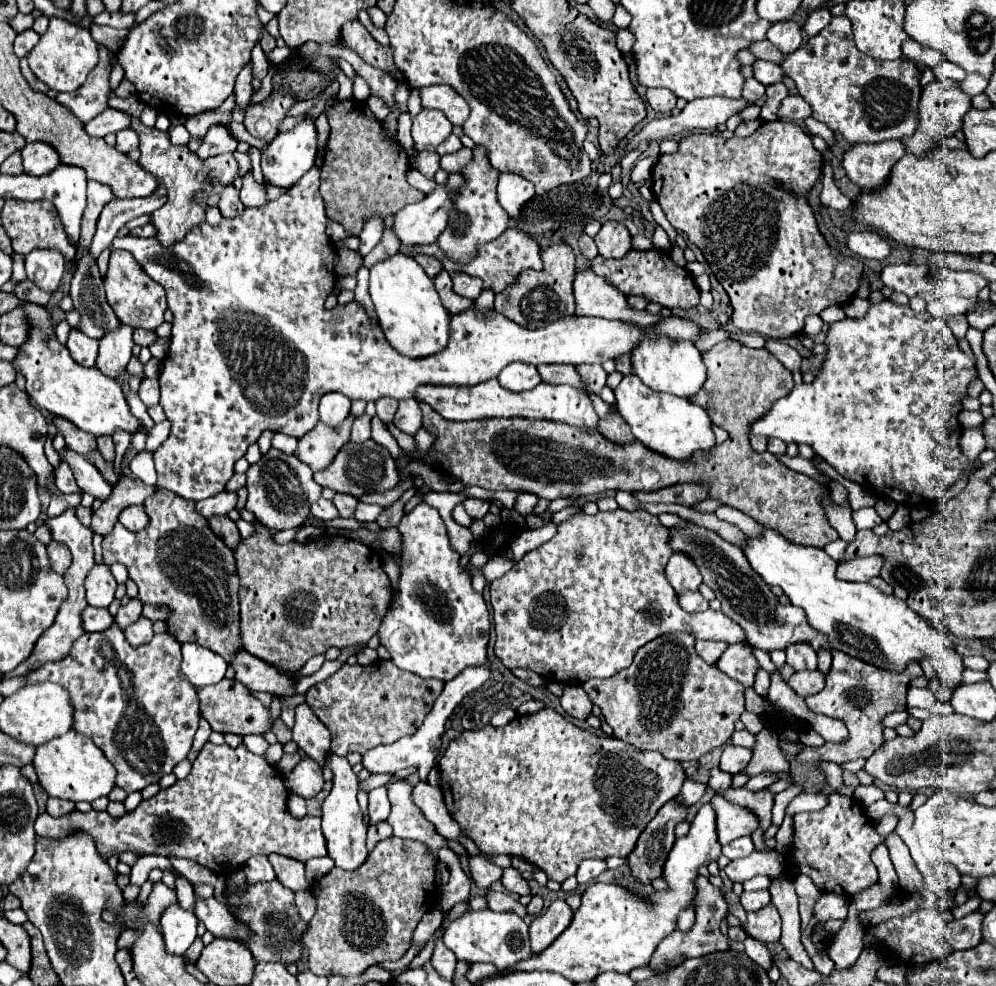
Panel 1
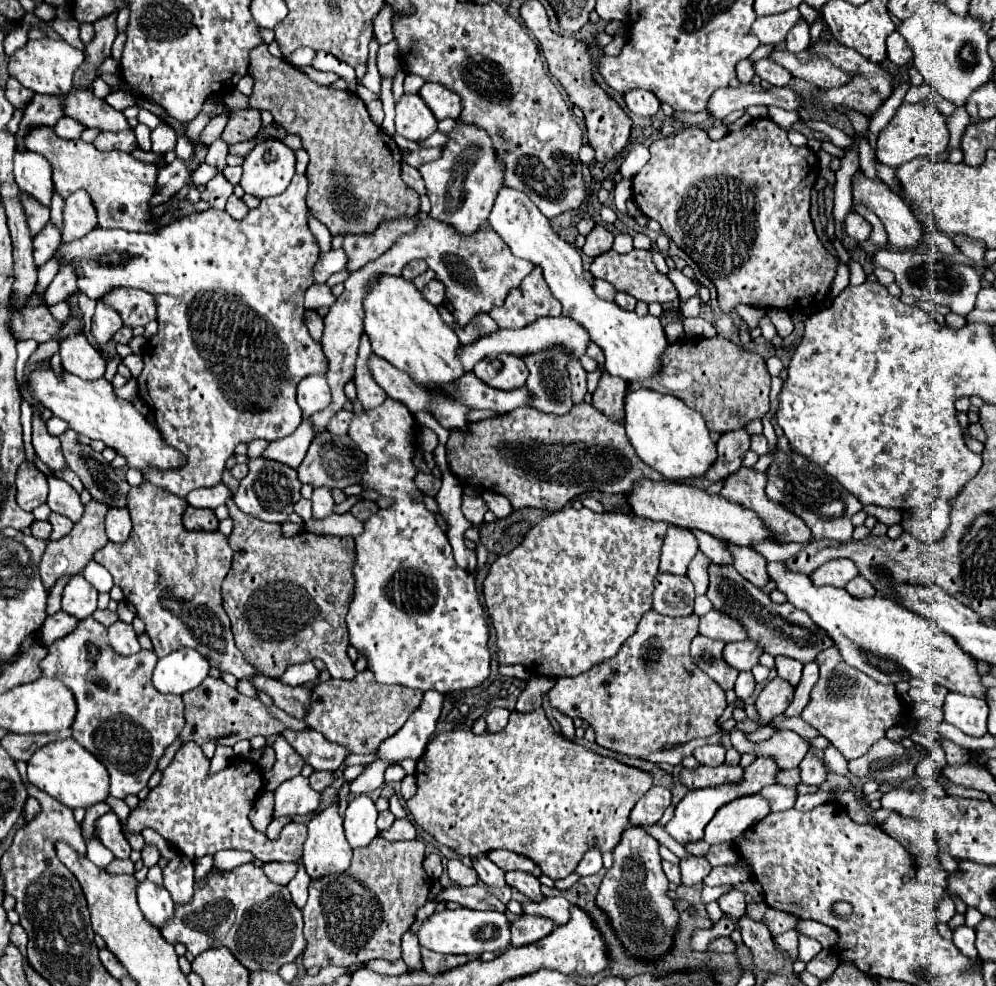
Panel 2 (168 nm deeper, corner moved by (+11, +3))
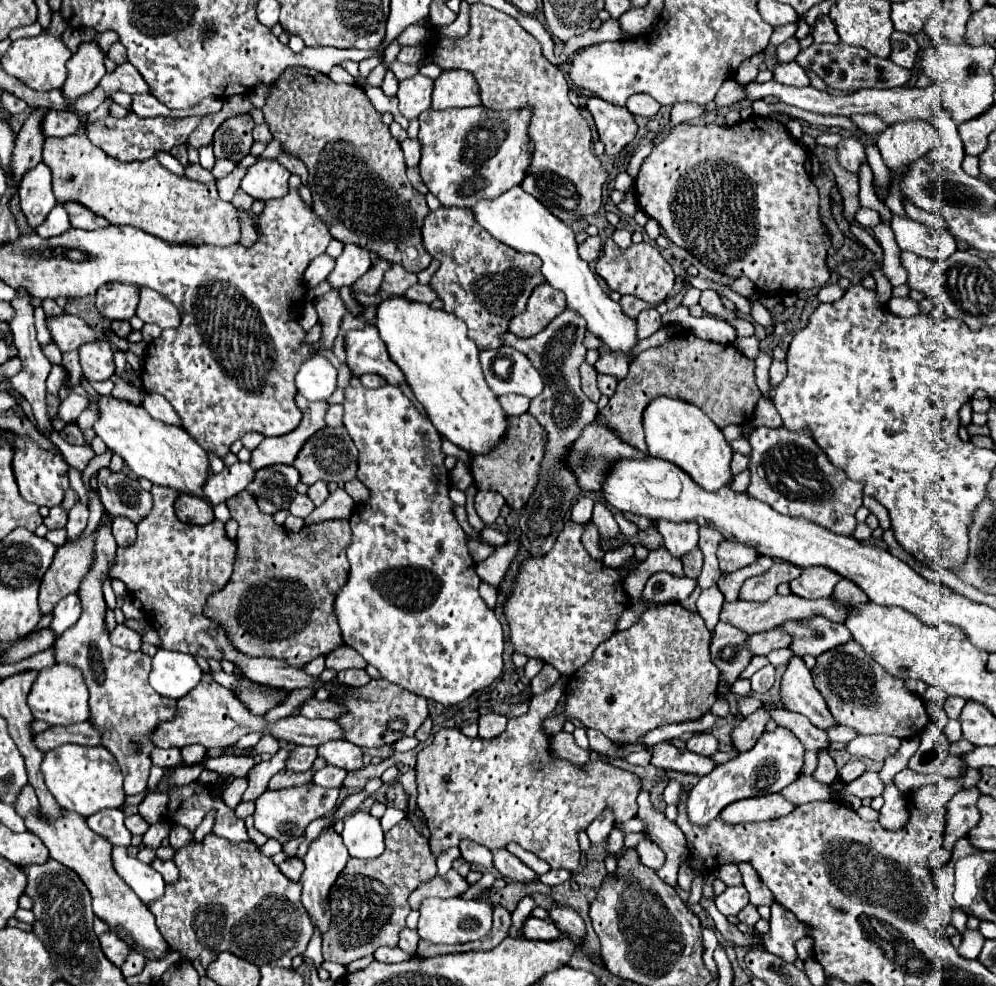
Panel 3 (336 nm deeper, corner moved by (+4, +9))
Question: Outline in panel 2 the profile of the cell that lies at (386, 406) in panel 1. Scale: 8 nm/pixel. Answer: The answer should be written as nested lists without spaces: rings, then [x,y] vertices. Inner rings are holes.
[[[362,334],[360,338],[360,350],[358,350],[358,360],[356,360],[356,374],[354,374],[354,384],[358,390],[358,400],[366,410],[372,410],[380,406],[388,396],[386,392],[374,382],[370,370],[368,370],[368,358],[372,354],[368,334]]]

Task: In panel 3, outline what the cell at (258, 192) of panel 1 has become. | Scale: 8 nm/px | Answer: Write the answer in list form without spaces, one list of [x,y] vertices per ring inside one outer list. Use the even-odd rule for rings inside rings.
[[[239,212],[241,216],[241,222],[243,222],[243,228],[241,228],[241,240],[239,244],[243,244],[245,248],[253,246],[257,242],[257,234],[255,234],[255,228],[251,226],[251,220],[249,220],[249,214],[247,212]]]

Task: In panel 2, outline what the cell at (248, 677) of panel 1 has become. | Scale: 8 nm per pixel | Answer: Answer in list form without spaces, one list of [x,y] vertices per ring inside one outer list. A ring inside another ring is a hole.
[[[256,674],[256,678],[248,678],[252,686],[272,696],[274,704],[294,718],[304,718],[304,710],[310,700],[310,688],[306,686],[288,686],[276,678]]]

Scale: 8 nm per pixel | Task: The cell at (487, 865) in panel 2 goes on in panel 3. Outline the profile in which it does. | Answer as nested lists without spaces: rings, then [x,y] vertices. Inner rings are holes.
[[[461,840],[459,842],[459,852],[461,856],[471,862],[471,864],[479,864],[479,866],[485,866],[485,868],[493,868],[493,862],[491,862],[491,852],[471,840]]]

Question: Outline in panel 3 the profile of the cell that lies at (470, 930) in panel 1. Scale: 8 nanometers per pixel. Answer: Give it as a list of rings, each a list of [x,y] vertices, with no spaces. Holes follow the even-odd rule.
[[[427,898],[419,906],[417,932],[423,940],[429,940],[433,944],[463,944],[487,936],[491,930],[491,916],[493,910],[485,902],[465,898]]]

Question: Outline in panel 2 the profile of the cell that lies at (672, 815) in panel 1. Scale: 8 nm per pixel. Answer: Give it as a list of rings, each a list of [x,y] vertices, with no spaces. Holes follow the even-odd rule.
[[[644,826],[628,828],[612,852],[614,864],[606,872],[596,894],[596,904],[608,912],[612,926],[616,928],[628,952],[640,956],[642,960],[654,960],[664,954],[672,946],[674,930],[678,926],[678,912],[666,894],[668,880],[660,866],[662,858],[658,848],[658,840],[652,838]]]

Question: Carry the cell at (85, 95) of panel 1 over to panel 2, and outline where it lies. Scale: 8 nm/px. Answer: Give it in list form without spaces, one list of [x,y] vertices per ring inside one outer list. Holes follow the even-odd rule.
[[[34,94],[32,102],[24,110],[24,118],[22,118],[20,130],[16,134],[18,150],[24,150],[22,136],[26,134],[28,128],[34,128],[34,126],[54,126],[64,116],[64,98],[66,98],[66,94],[62,94],[62,96]]]

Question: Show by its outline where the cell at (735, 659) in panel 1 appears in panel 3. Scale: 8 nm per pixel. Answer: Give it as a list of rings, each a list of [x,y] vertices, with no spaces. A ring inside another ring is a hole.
[[[781,628],[753,634],[747,642],[747,648],[753,652],[753,656],[767,656],[771,650],[787,648],[791,644],[791,636],[787,632],[781,632]]]

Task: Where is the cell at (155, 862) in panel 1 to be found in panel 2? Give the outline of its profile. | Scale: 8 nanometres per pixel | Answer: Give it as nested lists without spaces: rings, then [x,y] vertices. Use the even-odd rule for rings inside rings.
[[[106,812],[104,816],[100,816],[96,820],[96,828],[98,828],[98,834],[100,834],[100,840],[102,844],[112,850],[112,854],[118,858],[118,860],[126,860],[130,858],[130,844],[128,840],[124,838],[122,834],[122,826],[120,826],[120,820],[116,816],[116,812]]]

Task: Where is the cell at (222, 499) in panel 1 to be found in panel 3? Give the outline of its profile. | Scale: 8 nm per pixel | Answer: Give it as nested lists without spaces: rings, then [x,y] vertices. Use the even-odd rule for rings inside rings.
[[[235,462],[233,466],[225,468],[219,474],[211,474],[203,486],[203,494],[209,504],[221,504],[227,498],[239,494],[247,488],[247,484],[255,478],[255,470],[245,462]]]

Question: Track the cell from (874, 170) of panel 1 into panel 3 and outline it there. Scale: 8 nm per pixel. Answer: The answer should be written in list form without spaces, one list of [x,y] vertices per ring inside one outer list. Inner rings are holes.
[[[893,216],[891,230],[903,252],[913,252],[931,260],[947,260],[947,256],[957,250],[955,238],[949,232],[937,232],[911,218]]]

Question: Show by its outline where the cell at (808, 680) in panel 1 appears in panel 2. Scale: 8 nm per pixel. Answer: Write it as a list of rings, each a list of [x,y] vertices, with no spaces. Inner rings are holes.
[[[774,678],[766,684],[766,688],[760,692],[758,700],[756,700],[756,708],[760,712],[760,720],[762,724],[770,724],[770,720],[778,714],[782,714],[788,704],[794,698],[794,686],[788,686],[788,682],[784,682],[782,678]]]

